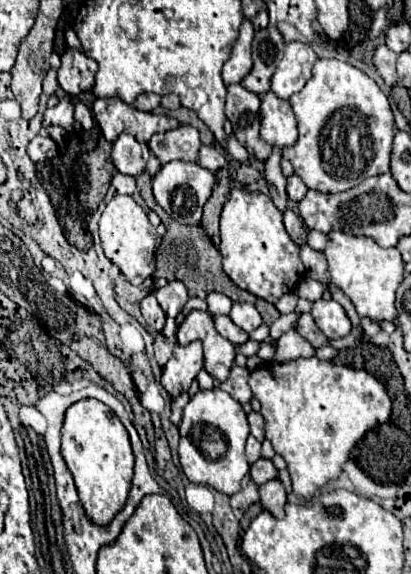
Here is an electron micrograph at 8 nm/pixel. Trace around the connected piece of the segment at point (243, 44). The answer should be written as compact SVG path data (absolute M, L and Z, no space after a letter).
M246 19L238 29L238 41L232 47L230 59L222 67L222 79L224 83L240 83L250 67L252 67L252 39L254 39L254 27L250 19Z

